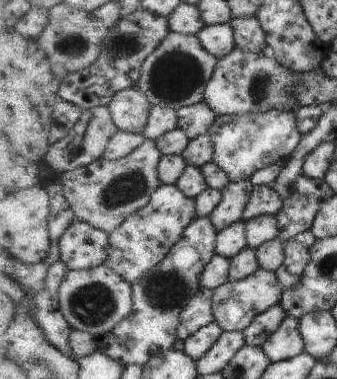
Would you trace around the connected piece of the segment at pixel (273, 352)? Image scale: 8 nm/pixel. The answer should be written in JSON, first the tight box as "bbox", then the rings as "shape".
{"bbox":[262,316,306,362],"shape":[[[288,316],[282,328],[262,346],[272,362],[291,360],[306,352],[306,342],[301,330],[301,322]]]}

